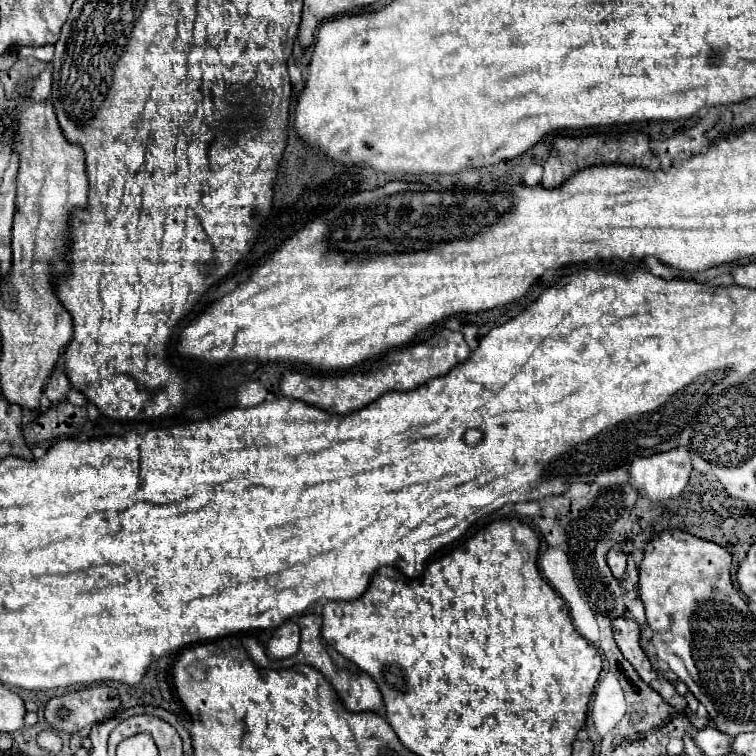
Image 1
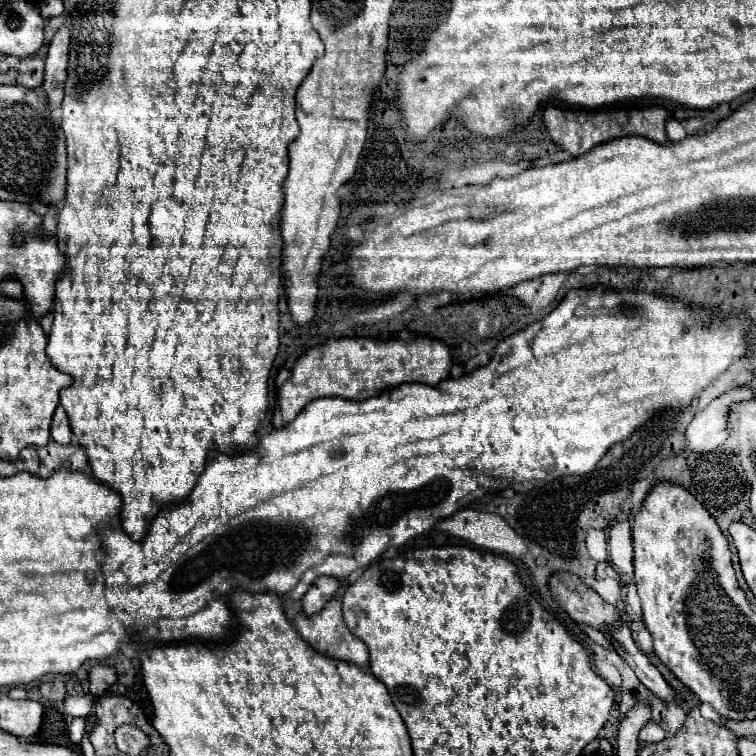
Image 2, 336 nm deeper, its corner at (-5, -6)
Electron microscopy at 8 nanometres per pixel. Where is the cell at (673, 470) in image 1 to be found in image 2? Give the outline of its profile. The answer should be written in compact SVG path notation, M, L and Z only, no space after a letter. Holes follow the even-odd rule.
M735 386L721 394L719 398L715 398L705 408L701 408L687 428L687 446L695 454L703 454L723 444L729 434L727 416L731 412L731 406L743 400L751 400L753 396L755 396L753 386Z

